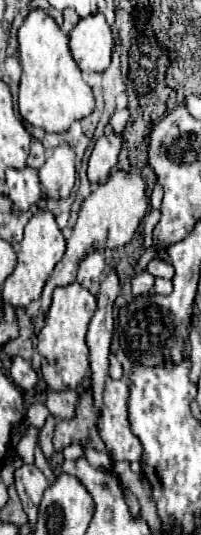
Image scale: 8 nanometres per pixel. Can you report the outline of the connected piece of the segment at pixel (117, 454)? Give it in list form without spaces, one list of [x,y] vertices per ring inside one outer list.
[[[107,377],[103,391],[103,409],[97,413],[97,431],[103,439],[111,461],[139,461],[141,443],[131,433],[127,421],[129,385]]]

